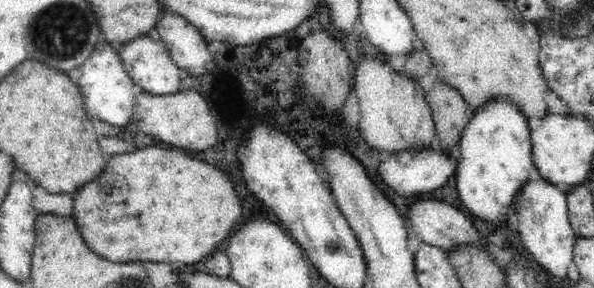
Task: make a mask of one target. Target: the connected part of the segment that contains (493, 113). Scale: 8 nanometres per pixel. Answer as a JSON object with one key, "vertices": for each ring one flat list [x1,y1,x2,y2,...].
{"vertices":[[509,100,487,101,470,115,461,139,461,156,453,175,461,203,471,215,485,223,503,227,519,189,529,179,539,179,539,172,532,160,531,131,528,120]]}

